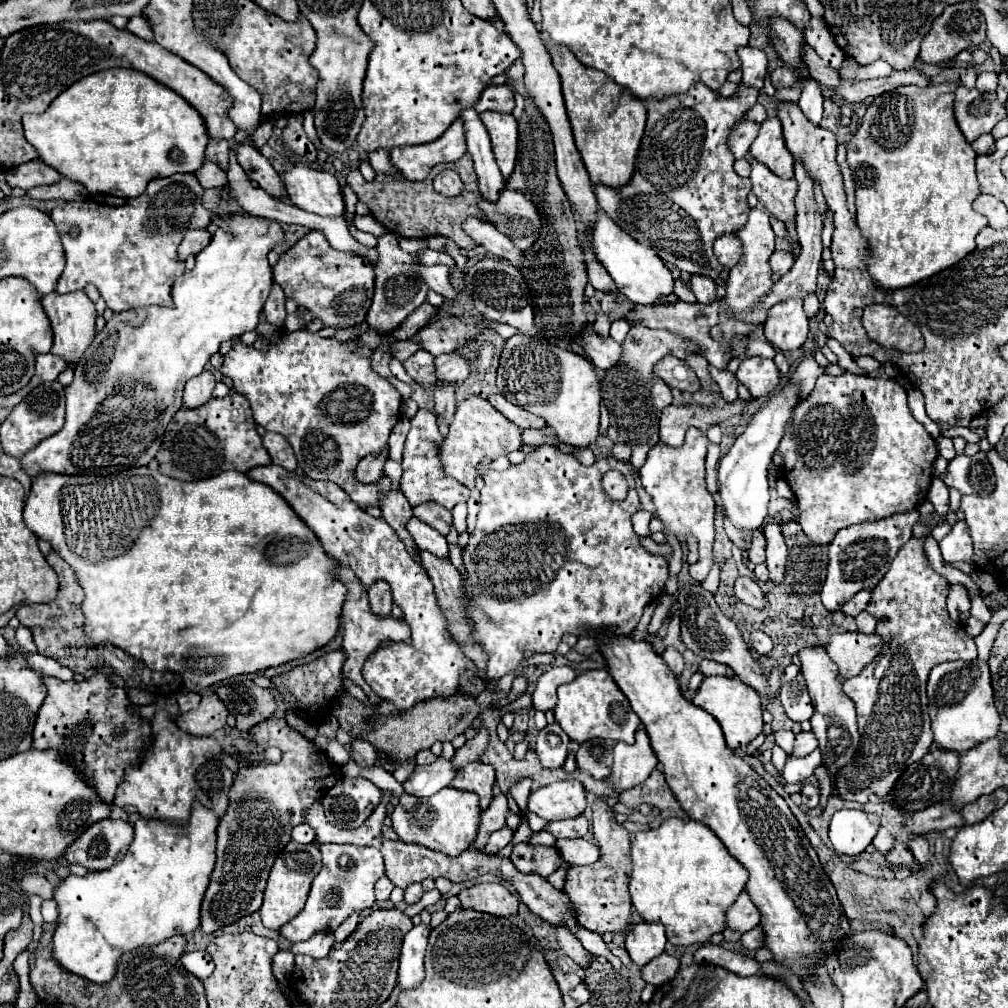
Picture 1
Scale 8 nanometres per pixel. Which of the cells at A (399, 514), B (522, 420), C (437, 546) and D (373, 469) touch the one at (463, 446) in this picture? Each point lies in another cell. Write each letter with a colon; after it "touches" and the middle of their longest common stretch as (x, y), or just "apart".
A: apart
B: touches (503, 415)
C: apart
D: apart

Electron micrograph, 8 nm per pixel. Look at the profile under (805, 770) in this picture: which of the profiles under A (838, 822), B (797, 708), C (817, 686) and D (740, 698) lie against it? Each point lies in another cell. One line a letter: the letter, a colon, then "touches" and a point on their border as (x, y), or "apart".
A: apart
B: apart
C: touches (820, 754)
D: apart

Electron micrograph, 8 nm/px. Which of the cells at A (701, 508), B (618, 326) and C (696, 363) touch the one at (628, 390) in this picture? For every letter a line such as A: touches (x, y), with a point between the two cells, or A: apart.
A: touches (647, 455)
B: touches (626, 335)
C: touches (689, 352)

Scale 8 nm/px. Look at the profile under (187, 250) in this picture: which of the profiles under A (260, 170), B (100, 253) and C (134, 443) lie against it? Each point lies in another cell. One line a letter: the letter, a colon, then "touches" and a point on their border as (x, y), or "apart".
A: apart
B: touches (183, 238)
C: touches (204, 247)

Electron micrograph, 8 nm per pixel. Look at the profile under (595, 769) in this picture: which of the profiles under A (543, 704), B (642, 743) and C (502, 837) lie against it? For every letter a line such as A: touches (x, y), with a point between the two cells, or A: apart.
A: apart
B: touches (612, 759)
C: apart

